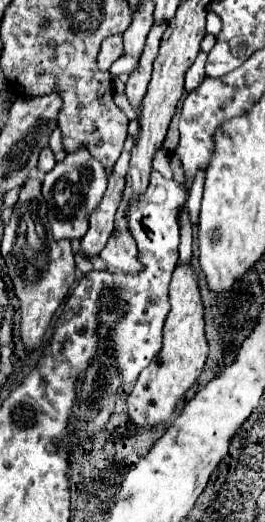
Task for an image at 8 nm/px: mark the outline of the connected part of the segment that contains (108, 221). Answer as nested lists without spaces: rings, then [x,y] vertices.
[[[129,135],[125,139],[123,153],[117,159],[117,163],[115,163],[115,167],[109,175],[109,183],[107,183],[107,189],[103,193],[103,199],[97,205],[95,213],[89,217],[89,231],[81,239],[81,253],[87,255],[87,257],[97,255],[103,249],[103,245],[107,243],[107,239],[111,237],[113,229],[115,229],[115,213],[117,213],[117,207],[121,203],[133,143],[135,143],[135,139]]]

